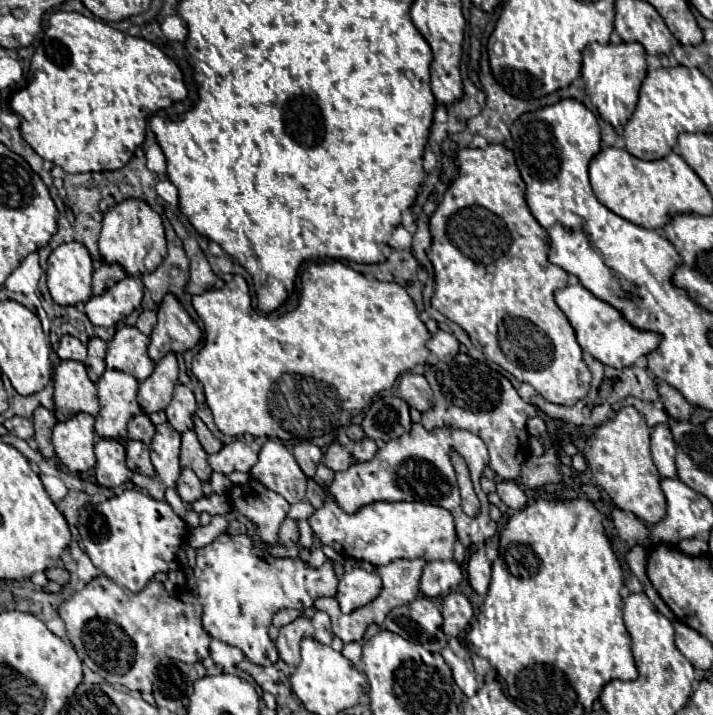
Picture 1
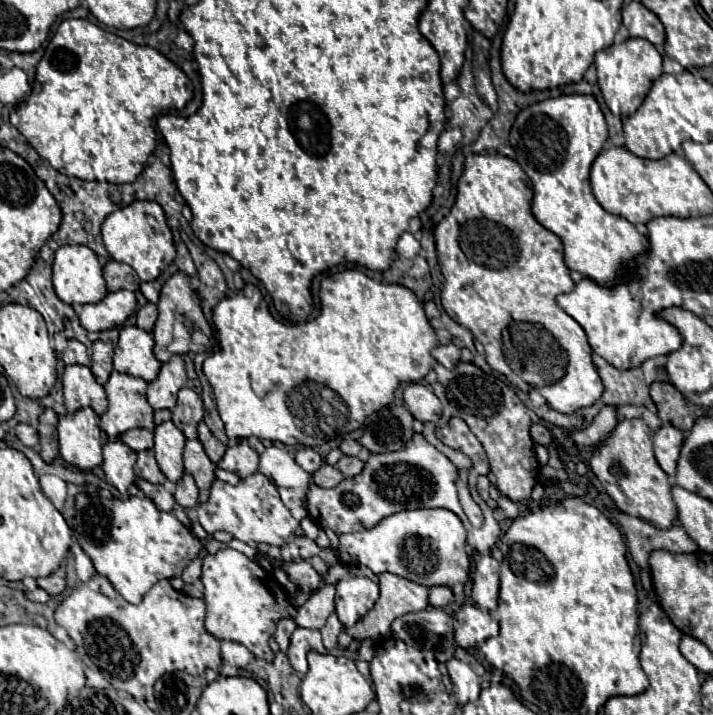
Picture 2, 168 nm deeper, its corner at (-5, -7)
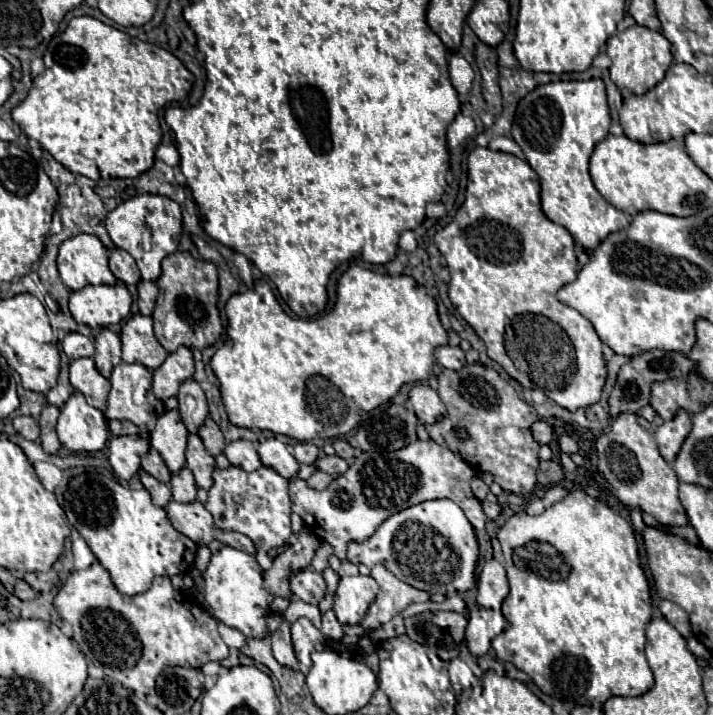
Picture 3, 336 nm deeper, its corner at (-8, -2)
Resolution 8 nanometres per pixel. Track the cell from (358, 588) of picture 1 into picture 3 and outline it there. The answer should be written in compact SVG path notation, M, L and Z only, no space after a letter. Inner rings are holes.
M341 576L333 610L341 624L359 624L377 596L377 582L371 576Z

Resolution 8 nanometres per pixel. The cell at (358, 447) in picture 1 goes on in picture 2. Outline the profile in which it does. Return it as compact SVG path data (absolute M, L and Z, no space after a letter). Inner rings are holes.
M344 455L344 457L338 461L338 469L344 473L344 477L354 477L354 475L358 475L358 473L364 469L364 461L360 461L358 457Z

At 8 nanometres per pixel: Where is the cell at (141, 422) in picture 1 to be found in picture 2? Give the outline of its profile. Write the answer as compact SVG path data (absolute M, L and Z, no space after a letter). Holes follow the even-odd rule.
M144 427L130 429L130 431L126 431L126 435L120 435L120 439L122 439L122 443L126 443L134 451L144 451L144 449L154 447L154 433Z

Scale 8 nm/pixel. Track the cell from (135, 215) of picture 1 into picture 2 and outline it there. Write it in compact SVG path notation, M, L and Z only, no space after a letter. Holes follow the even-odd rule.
M134 201L128 207L110 213L102 223L102 239L110 257L130 265L138 273L140 281L154 281L158 275L162 275L162 271L168 269L172 259L176 257L164 211L154 201Z

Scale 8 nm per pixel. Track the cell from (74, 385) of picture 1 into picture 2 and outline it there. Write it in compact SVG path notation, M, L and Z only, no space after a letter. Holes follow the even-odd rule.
M68 365L62 377L64 385L64 405L70 415L78 409L90 407L98 415L102 415L108 407L108 399L104 387L96 383L90 367L84 365Z

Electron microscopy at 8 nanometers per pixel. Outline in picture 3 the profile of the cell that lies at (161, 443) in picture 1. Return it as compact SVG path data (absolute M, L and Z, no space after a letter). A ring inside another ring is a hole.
M167 410L157 420L155 430L149 434L151 446L161 454L171 472L177 472L185 466L187 434L189 432L179 418L179 410Z

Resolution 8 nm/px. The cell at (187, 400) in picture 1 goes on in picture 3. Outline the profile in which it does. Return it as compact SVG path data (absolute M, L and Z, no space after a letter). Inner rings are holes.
M185 380L179 388L177 400L179 400L181 420L185 422L187 430L197 432L199 426L203 424L203 420L207 418L205 392L201 390L201 386L195 380Z

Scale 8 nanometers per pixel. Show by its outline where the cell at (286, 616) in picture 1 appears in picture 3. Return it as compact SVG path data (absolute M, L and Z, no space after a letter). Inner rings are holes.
M283 620L281 628L277 632L271 634L271 646L273 646L273 656L279 664L291 668L291 670L299 670L299 662L295 658L293 652L293 644L291 644L291 634L289 634L289 622Z

